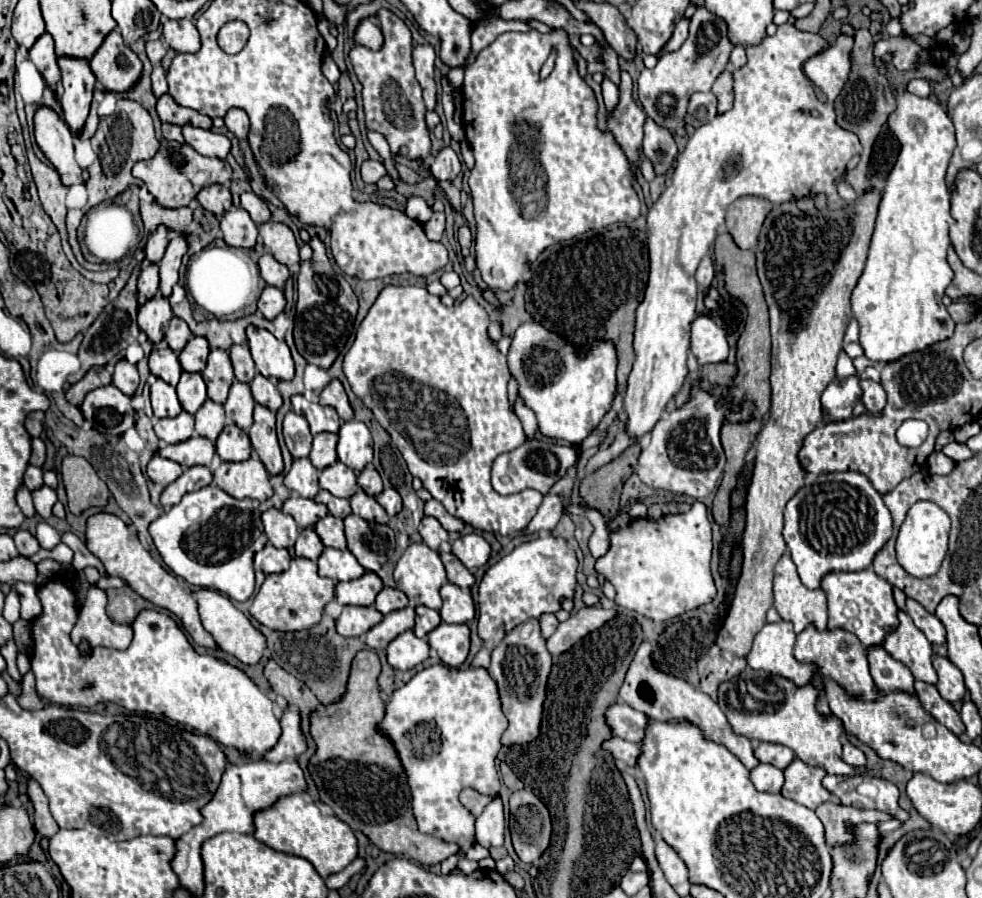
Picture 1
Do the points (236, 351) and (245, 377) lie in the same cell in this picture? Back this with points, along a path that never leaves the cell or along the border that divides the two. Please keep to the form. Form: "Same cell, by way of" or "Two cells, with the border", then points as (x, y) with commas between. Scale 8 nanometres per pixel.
Same cell, by way of (243, 378)

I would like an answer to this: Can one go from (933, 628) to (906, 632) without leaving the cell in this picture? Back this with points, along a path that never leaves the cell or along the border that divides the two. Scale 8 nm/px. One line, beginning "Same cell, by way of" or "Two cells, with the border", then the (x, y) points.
Two cells, with the border (906, 611), (917, 626), (917, 629), (922, 631), (923, 635), (932, 644)

